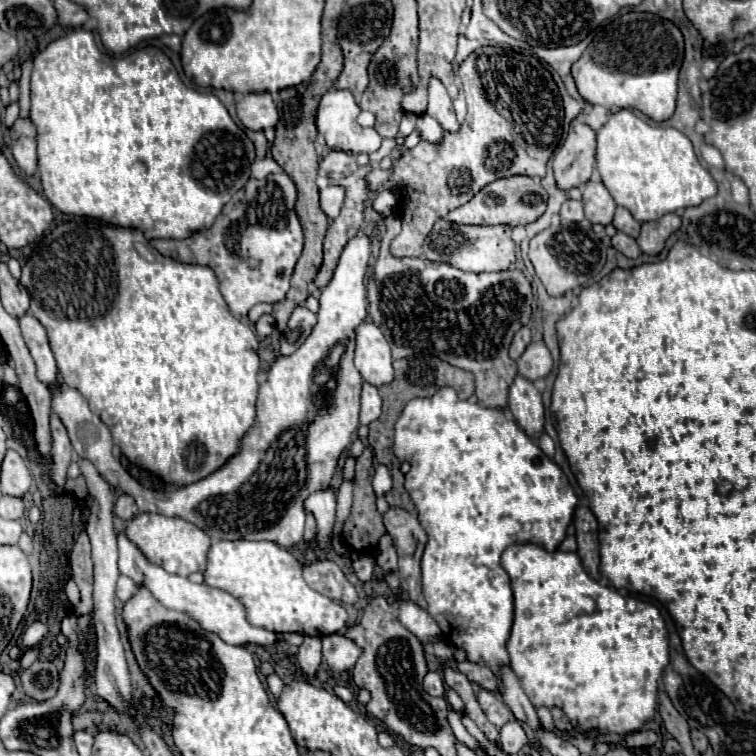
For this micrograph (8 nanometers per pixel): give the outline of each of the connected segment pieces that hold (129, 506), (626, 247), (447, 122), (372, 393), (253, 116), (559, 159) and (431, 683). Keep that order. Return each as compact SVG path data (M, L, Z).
M120 494L116 500L116 506L114 506L114 514L120 520L132 520L138 514L138 506L136 506L134 498L128 494Z
M616 232L616 234L612 236L612 246L614 246L618 252L622 252L624 256L628 256L628 258L638 258L638 256L640 256L640 248L638 248L636 240L630 238L630 236L626 236L624 232Z
M432 78L428 84L428 110L432 118L436 118L448 132L456 132L460 128L454 108L452 108L452 98L448 96L446 88L438 78Z
M364 382L362 394L360 394L360 424L374 422L382 412L382 398L376 390L376 386Z
M250 92L236 102L240 122L250 130L266 130L278 124L278 108L268 92Z
M574 120L570 124L570 132L564 140L564 146L554 156L554 174L562 190L580 186L590 178L590 172L594 168L594 152L596 152L594 130Z
M428 672L426 678L424 678L424 690L430 694L430 696L444 696L444 680L438 672Z

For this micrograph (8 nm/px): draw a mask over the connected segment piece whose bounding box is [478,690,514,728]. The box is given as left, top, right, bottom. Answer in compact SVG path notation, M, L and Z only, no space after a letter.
M480 690L478 692L478 704L480 708L484 710L484 714L488 716L488 720L494 724L494 726L504 726L508 720L512 720L512 712L510 708L506 708L504 700L494 694L494 692L488 692L488 690Z

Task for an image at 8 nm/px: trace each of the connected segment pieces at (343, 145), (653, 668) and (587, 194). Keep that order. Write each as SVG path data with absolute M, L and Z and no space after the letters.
M332 88L322 96L322 100L318 104L318 112L316 112L316 128L318 128L318 134L324 136L328 148L354 152L354 154L376 152L380 148L382 138L378 136L378 132L374 128L362 128L356 122L356 114L360 114L360 108L348 90Z
M512 544L504 550L502 554L502 566L504 570L510 574L512 580L512 590L514 590L514 626L512 626L512 636L508 640L508 654L510 654L510 662L512 662L512 670L520 680L520 686L524 688L526 696L530 698L530 702L538 708L538 706L558 706L564 710L564 714L570 718L570 722L574 724L574 728L580 728L582 732L616 732L616 734L630 734L636 732L644 726L646 720L652 720L654 710L656 710L656 698L658 698L658 678L662 676L666 664L668 664L668 630L666 624L658 612L656 606L634 598L634 596L623 596L617 589L611 586L600 586L596 580L592 580L582 564L576 552L546 552L540 546L534 544Z
M588 180L582 186L582 204L584 204L584 214L592 224L606 226L612 222L612 216L616 212L616 202L602 182Z

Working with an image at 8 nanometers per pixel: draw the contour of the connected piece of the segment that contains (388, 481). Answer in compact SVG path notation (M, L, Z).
M378 464L376 466L376 474L374 474L374 480L372 480L372 488L378 496L384 496L390 488L392 488L392 478L388 474L388 468L384 464Z

